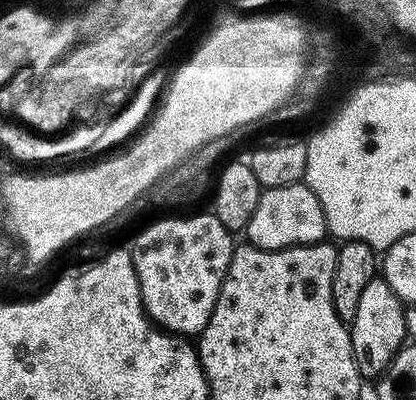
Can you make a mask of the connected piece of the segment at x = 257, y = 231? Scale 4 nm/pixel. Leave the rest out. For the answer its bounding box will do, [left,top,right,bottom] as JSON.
[245,183,328,253]

